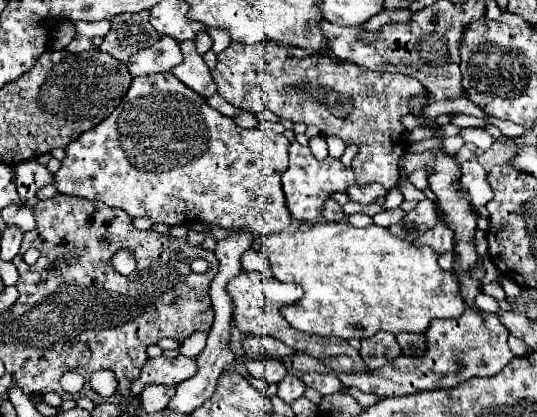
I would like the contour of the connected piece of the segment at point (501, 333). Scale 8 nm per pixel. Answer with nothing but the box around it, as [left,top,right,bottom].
[278,307,516,397]

